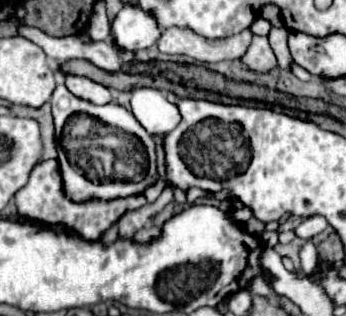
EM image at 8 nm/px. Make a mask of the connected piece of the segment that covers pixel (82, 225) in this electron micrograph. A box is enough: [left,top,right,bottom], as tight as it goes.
[16,159,146,241]

